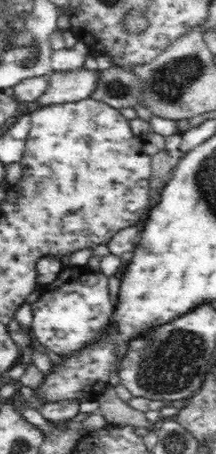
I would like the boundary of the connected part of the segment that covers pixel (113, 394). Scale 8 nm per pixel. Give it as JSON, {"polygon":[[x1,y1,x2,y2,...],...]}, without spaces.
{"polygon":[[109,386,99,396,99,408,97,412,107,420,108,424,116,426,133,426,134,428,145,428,147,430,157,429,152,425,143,412,132,408,129,404,119,399,116,388]]}

